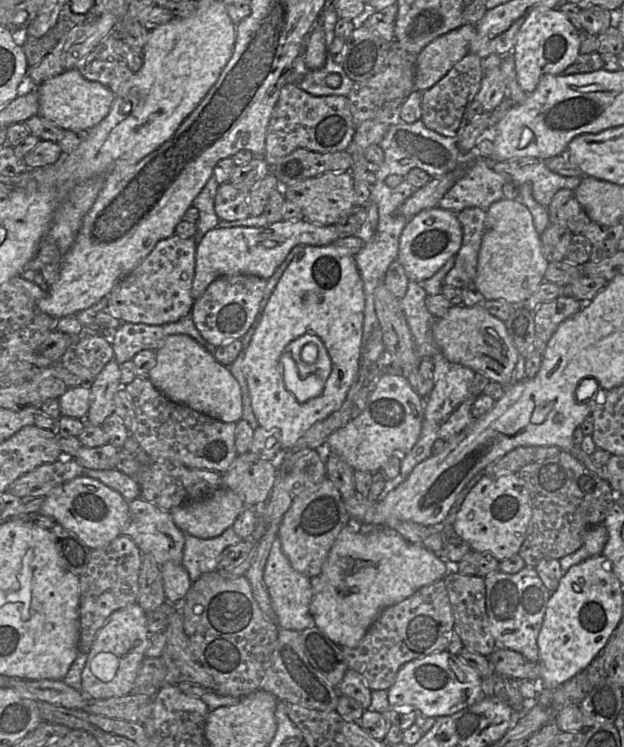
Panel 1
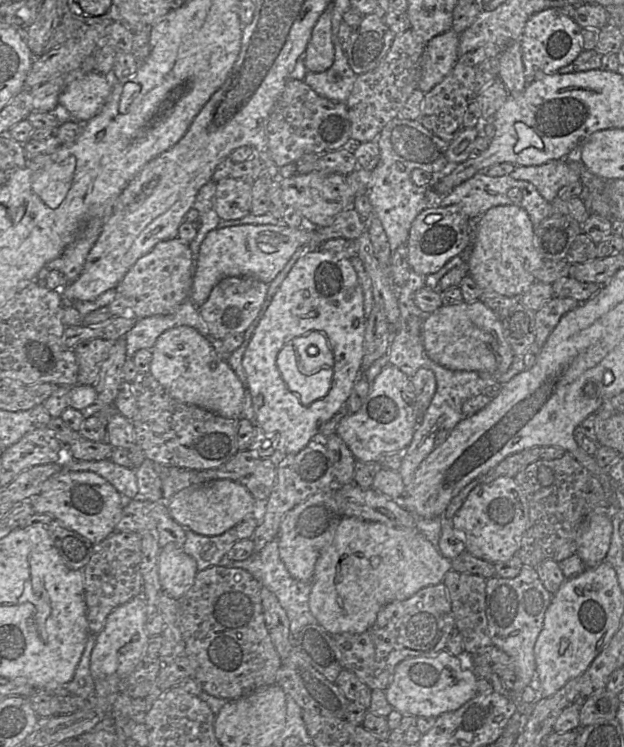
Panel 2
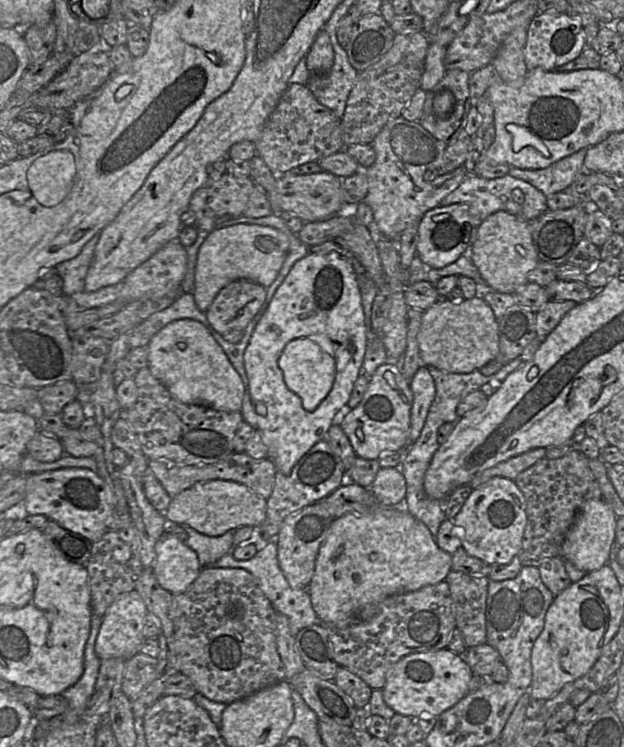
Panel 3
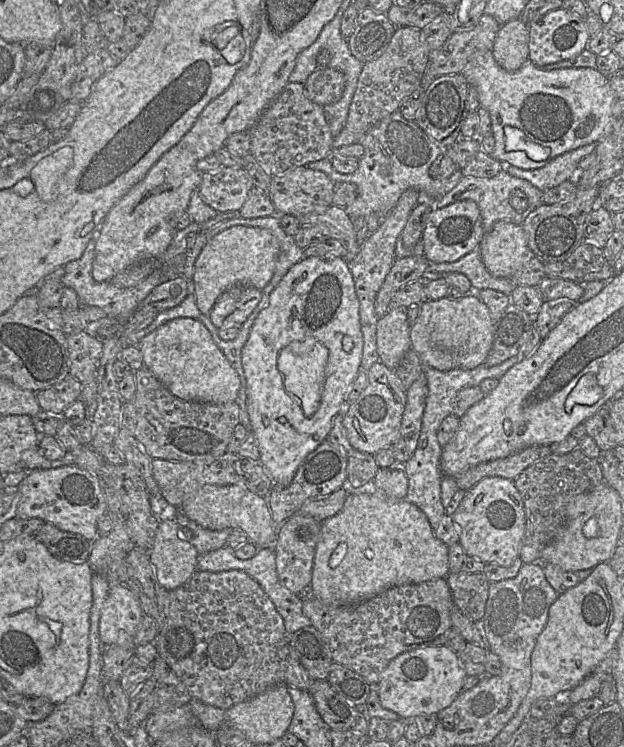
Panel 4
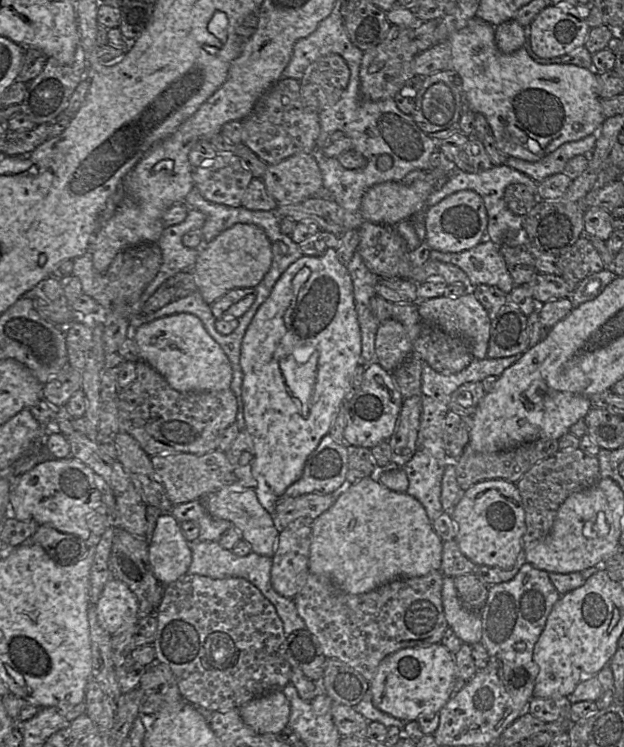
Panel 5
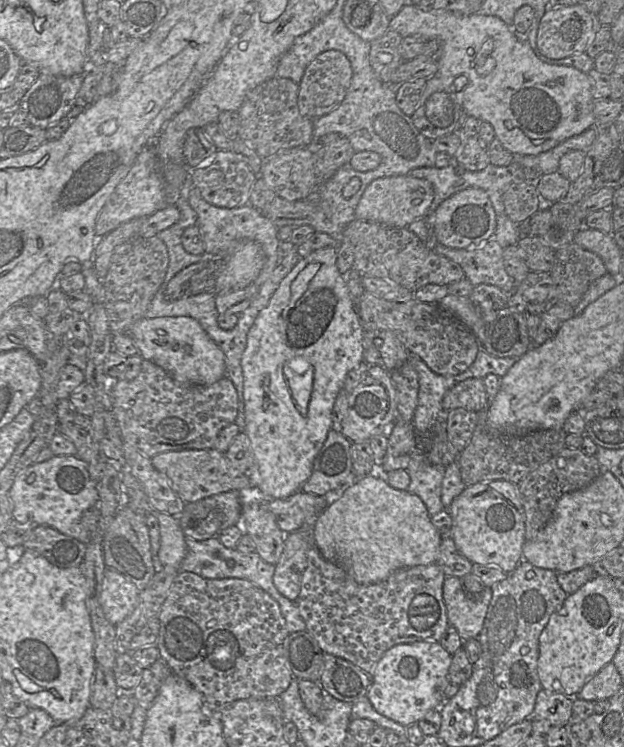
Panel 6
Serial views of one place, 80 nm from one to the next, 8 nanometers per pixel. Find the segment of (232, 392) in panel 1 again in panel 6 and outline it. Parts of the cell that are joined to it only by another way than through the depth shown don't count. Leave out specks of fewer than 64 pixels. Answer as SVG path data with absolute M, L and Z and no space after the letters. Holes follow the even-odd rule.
M190 316L142 317L130 328L129 335L143 359L154 362L182 385L211 385L226 376L224 353Z

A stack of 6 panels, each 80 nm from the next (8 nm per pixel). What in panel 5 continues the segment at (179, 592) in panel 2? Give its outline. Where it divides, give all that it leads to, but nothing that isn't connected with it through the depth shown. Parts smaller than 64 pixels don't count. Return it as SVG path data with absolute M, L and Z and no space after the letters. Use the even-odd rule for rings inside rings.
M162 513L158 517L148 551L154 575L163 586L169 585L188 573L192 562L192 550L190 543L183 536L180 523L171 513Z

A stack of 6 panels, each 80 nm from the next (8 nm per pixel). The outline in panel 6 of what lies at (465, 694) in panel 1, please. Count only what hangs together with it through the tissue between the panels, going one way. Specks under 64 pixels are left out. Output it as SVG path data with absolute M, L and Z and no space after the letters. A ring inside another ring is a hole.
M420 641L412 644L399 644L387 650L379 660L371 685L367 692L373 708L383 716L407 727L417 723L425 714L433 709L439 709L445 702L445 690L450 684L448 671L452 655L439 642Z

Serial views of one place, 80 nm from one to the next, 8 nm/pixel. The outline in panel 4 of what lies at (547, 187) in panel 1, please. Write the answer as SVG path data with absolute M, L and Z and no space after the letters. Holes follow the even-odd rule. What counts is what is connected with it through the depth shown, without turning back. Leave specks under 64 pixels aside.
M591 143L564 154L561 154L551 160L545 166L524 170L507 162L502 162L502 169L513 177L525 179L539 190L546 191L553 188L566 180L573 179L578 173L578 167L581 159L593 153L597 143Z

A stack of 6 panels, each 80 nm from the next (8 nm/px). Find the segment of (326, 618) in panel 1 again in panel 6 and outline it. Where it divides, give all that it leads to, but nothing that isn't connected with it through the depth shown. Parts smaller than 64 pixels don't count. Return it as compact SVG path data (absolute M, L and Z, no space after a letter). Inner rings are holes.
M374 474L351 481L317 516L311 527L312 544L323 558L341 567L347 575L360 585L374 585L385 581L400 569L436 563L441 536L433 526L431 516L423 501L408 490L391 487L383 474Z

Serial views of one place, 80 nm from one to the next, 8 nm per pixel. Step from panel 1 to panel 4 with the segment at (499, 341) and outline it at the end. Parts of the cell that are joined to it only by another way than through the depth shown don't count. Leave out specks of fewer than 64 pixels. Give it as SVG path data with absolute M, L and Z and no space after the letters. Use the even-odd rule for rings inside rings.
M473 290L464 294L459 300L441 298L439 300L425 300L418 305L420 313L416 321L410 326L411 348L419 356L423 367L431 367L439 371L453 369L474 369L484 363L493 344L493 325L488 307L479 298L478 292Z

